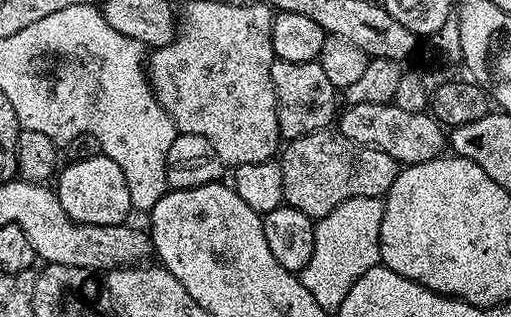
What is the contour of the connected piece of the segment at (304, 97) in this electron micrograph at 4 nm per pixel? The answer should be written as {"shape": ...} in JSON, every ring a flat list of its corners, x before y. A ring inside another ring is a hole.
{"shape":[[275,60,272,62,272,82,276,92,278,127,280,128,280,136,285,142,302,139,302,135,310,135,314,131,322,131,329,128,337,120,336,97,338,101,338,90,334,87,334,83,330,83,326,71,322,71,319,60,307,61,306,63,286,63]]}

